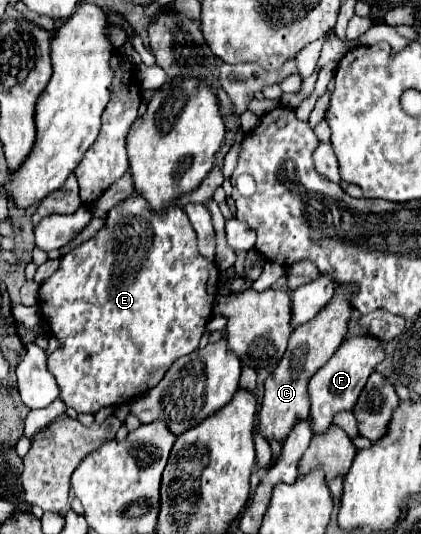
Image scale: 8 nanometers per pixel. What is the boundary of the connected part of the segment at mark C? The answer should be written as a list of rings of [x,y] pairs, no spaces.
[[[337,289],[327,307],[313,317],[309,323],[295,327],[287,345],[285,355],[281,357],[275,371],[265,381],[265,395],[257,413],[257,433],[265,437],[267,443],[279,441],[283,443],[289,431],[301,421],[309,417],[309,401],[307,401],[307,383],[315,375],[315,371],[331,359],[331,355],[339,349],[341,341],[347,333],[347,321],[351,315],[351,303],[345,289]]]

